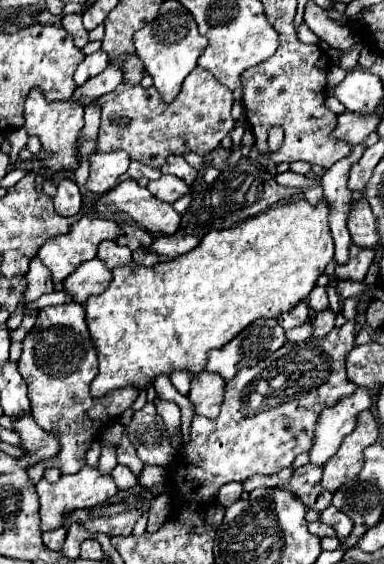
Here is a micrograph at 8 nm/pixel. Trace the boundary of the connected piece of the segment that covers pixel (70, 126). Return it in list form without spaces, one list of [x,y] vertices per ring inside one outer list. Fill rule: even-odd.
[[[33,89],[25,101],[25,131],[29,135],[35,135],[41,141],[41,149],[45,153],[51,153],[49,159],[43,161],[45,167],[45,179],[53,179],[59,171],[75,171],[77,159],[75,159],[75,141],[79,131],[83,129],[83,107],[71,107],[71,101],[59,101],[59,103],[47,103],[43,99],[43,93],[39,89]]]

